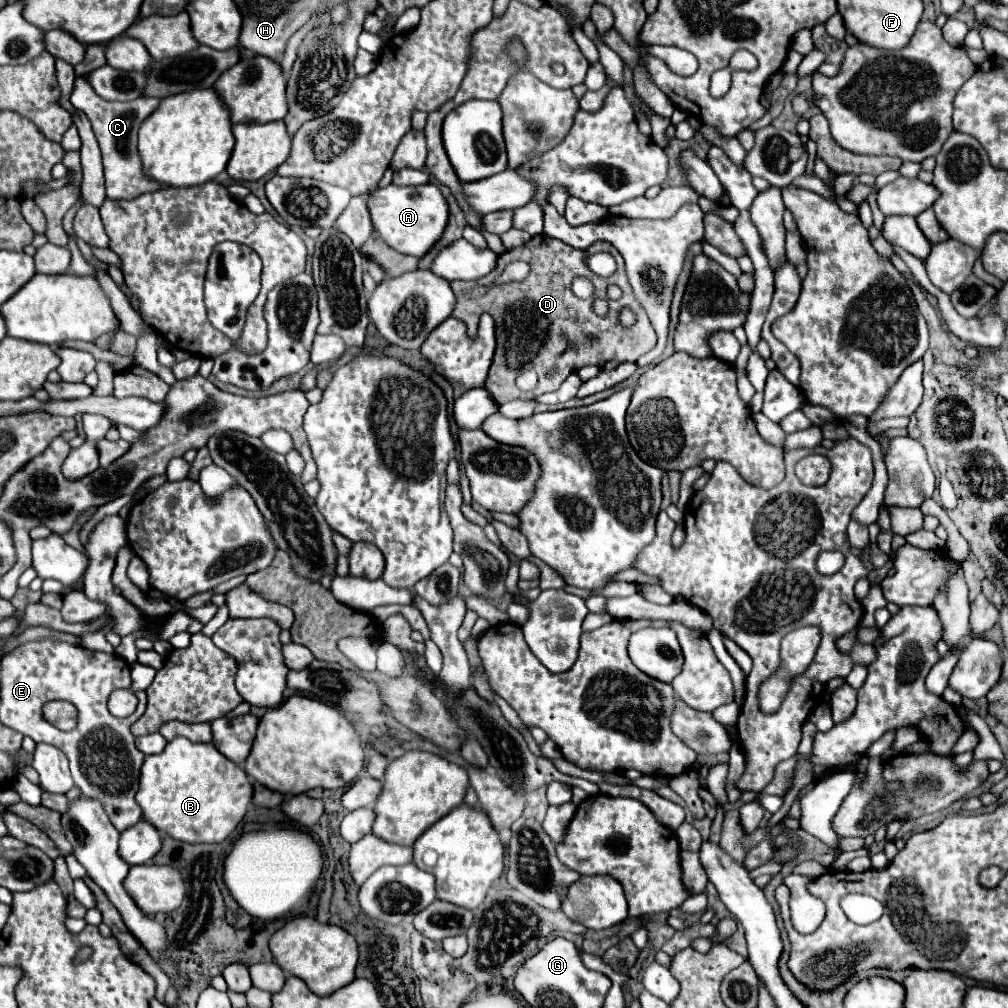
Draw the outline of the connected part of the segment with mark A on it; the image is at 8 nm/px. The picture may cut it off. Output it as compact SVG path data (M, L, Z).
M390 184L388 188L374 190L368 202L374 230L382 236L382 240L402 252L422 258L444 234L448 224L448 202L442 196L440 188L436 184L422 184L422 186L396 186Z

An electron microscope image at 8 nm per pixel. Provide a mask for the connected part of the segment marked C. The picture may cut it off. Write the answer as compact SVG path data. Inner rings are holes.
M80 76L80 78L76 78L70 102L76 110L82 110L90 118L94 134L100 142L100 150L102 150L102 158L104 158L108 198L112 198L112 200L134 200L136 196L140 196L144 192L154 192L156 188L166 188L166 184L156 184L156 180L152 180L150 176L144 174L142 164L140 164L140 154L136 148L140 124L158 108L160 100L136 98L132 102L112 104L112 102L96 96L91 85Z

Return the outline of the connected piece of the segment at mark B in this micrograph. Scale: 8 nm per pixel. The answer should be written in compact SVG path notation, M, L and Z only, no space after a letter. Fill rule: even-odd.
M178 736L160 754L146 756L136 802L148 822L180 842L224 842L248 812L252 782L238 764L224 758L212 744L196 744Z

